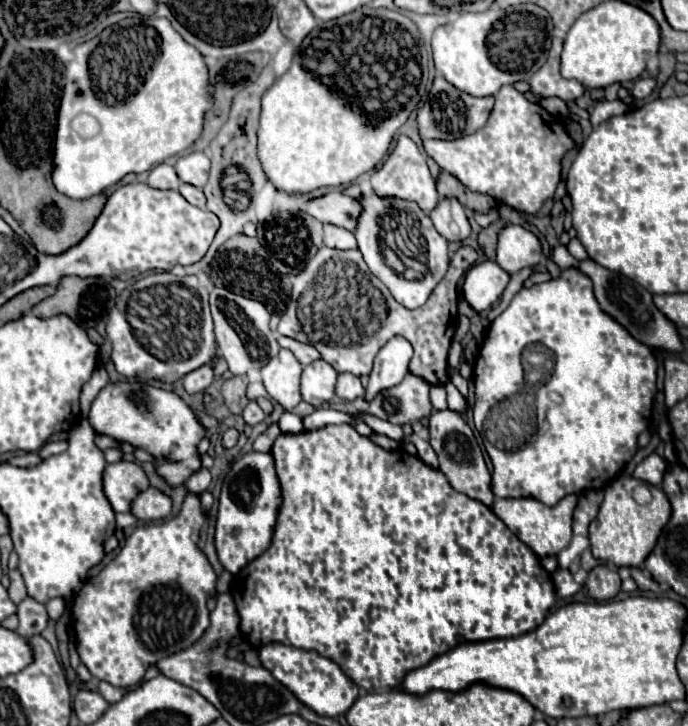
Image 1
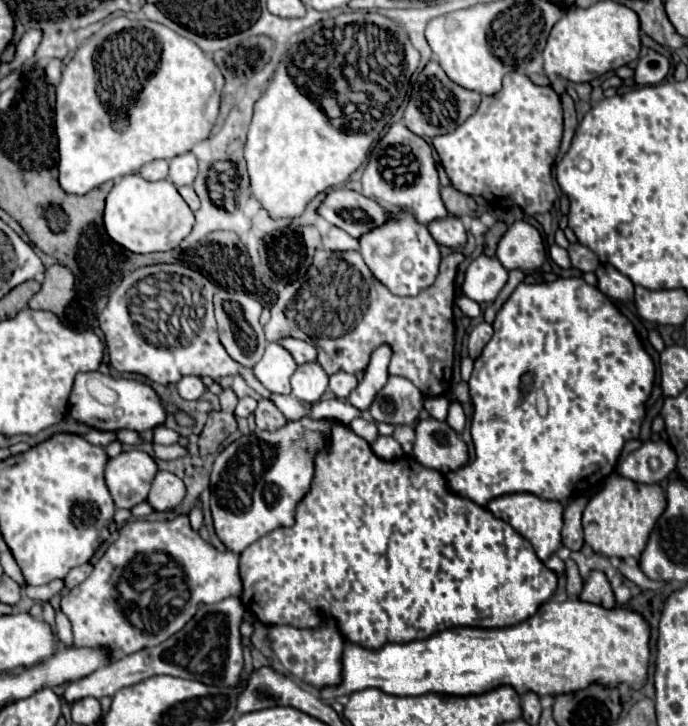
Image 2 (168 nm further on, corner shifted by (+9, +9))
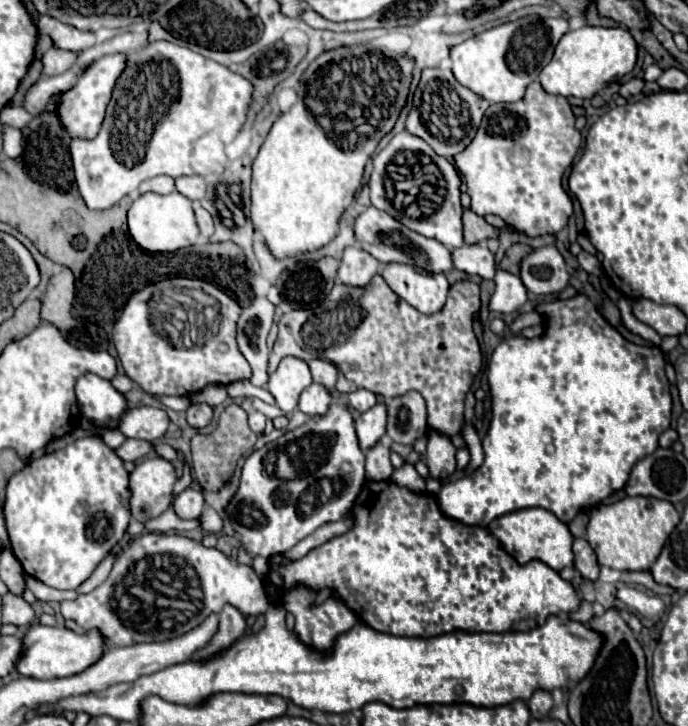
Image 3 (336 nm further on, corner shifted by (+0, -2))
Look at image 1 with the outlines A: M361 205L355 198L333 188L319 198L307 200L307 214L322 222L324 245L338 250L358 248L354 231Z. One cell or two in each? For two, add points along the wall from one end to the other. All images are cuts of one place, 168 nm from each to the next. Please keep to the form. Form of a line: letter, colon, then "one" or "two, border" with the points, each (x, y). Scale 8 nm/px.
A: two, border (322, 223), (333, 223), (353, 232)

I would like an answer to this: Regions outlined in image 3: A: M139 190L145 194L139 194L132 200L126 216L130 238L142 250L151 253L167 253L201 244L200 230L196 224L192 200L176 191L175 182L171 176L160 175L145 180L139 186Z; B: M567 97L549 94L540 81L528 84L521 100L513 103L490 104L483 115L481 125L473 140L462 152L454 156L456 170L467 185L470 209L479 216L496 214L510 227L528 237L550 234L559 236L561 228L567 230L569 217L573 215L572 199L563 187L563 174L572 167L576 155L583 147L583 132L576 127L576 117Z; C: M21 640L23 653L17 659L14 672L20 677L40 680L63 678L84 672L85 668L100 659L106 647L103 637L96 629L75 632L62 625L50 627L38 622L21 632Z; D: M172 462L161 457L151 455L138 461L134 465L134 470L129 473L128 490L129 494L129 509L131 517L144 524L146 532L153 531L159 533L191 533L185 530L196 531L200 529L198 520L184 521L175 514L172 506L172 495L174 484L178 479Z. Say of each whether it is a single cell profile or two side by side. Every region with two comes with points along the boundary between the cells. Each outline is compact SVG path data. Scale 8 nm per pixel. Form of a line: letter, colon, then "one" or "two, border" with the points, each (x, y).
A: two, border (175, 191), (173, 190), (165, 194), (155, 191), (145, 192)
B: one
C: one
D: two, border (171, 506), (158, 516), (147, 519), (143, 523)

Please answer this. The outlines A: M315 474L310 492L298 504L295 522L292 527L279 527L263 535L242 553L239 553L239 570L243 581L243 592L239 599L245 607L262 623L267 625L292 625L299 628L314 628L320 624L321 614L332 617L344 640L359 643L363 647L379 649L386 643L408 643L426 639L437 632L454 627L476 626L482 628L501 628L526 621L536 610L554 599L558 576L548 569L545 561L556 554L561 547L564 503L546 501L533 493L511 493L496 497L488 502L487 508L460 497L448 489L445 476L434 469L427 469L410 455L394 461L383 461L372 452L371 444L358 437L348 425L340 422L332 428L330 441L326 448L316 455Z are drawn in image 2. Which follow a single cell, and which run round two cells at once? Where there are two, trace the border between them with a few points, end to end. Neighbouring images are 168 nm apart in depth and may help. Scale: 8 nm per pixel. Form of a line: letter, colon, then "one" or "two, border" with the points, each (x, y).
A: two, border (486, 508), (520, 533), (529, 542), (535, 554), (544, 562)

